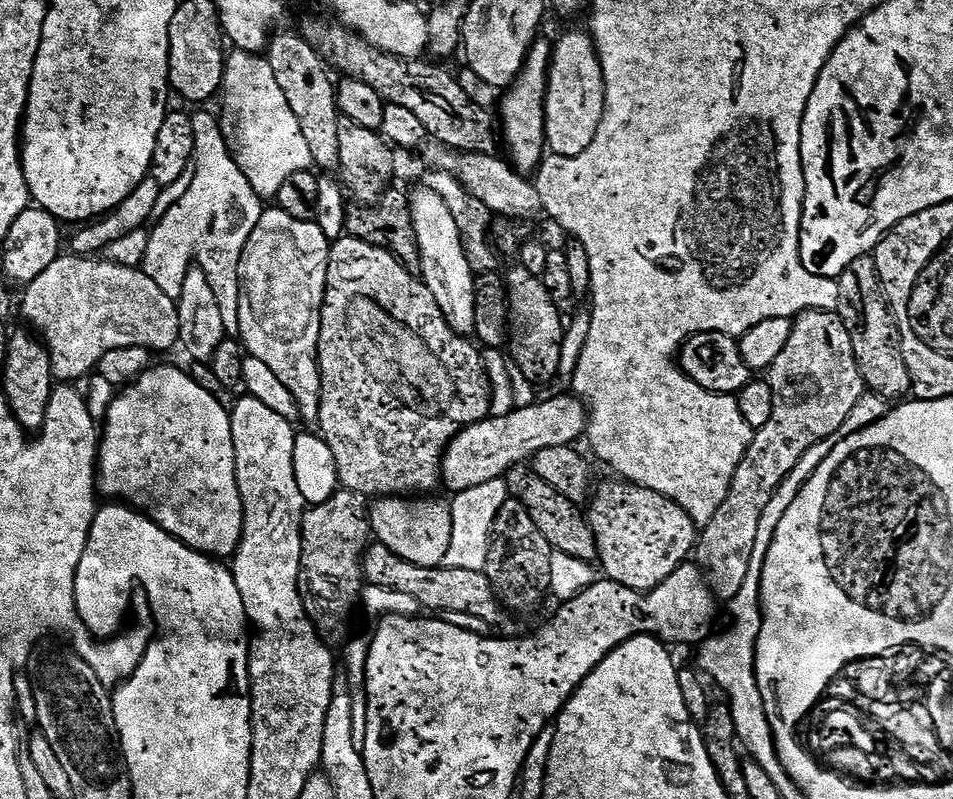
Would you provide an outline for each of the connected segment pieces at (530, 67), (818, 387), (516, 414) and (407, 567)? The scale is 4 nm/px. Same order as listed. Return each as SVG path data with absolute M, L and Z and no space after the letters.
M544 38L533 44L518 78L503 93L504 101L500 104L499 119L502 121L502 140L508 144L507 155L517 172L535 173L546 155L546 130L544 129L544 103L548 94L548 72L552 66L553 45L547 44Z
M810 310L795 317L791 340L782 350L782 354L774 358L771 368L767 369L766 379L774 390L774 414L770 422L753 435L744 461L736 467L730 490L726 494L726 502L722 502L714 518L710 518L710 522L703 525L694 549L695 563L700 565L706 582L720 602L732 601L745 585L758 537L758 526L761 525L762 514L765 513L776 488L782 486L783 480L798 466L799 460L812 446L835 437L836 431L844 425L846 418L850 418L854 406L858 406L866 391L862 370L854 356L854 342L850 342L850 330L840 317L839 311Z
M572 394L543 400L525 408L516 408L505 416L489 415L488 419L462 429L448 443L440 462L443 487L448 487L452 494L474 490L474 486L507 477L511 468L531 461L542 450L575 445L576 439L579 436L581 439L588 427L589 409L584 401Z
M379 542L369 543L368 551L364 553L364 579L374 586L386 586L386 590L410 594L420 603L421 609L428 611L429 608L432 614L447 614L452 618L469 616L484 624L500 624L506 615L506 609L496 595L496 588L490 582L487 571L418 566L414 562L406 562L406 558L398 558L398 554Z

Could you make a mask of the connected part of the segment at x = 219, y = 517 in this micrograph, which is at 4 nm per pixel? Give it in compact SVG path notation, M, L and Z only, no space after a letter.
M153 366L143 372L137 380L127 385L109 406L108 415L102 421L102 439L99 441L98 457L98 488L116 502L123 502L138 512L144 513L148 519L153 520L159 528L166 530L176 540L181 540L187 548L201 552L203 556L213 558L231 558L236 555L242 530L244 529L244 507L242 498L238 494L236 481L236 459L234 458L234 438L232 437L232 417L227 407L220 405L221 397L214 393L207 393L202 386L189 375L184 368L159 368Z

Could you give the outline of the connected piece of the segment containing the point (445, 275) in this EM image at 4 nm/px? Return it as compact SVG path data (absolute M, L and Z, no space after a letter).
M423 186L417 188L416 193L411 193L410 203L414 230L420 243L419 275L430 294L434 294L434 302L438 302L446 322L450 322L457 336L471 337L476 331L477 273L472 270L458 234L458 222L454 222L454 214L450 214L446 202L442 202L434 190Z

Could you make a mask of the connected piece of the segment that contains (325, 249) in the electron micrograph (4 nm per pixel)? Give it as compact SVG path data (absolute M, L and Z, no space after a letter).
M268 206L265 207L258 226L254 226L254 234L250 234L250 238L246 242L246 250L240 259L239 339L242 341L247 355L258 358L261 362L266 362L266 366L270 366L270 370L274 370L274 375L282 381L282 386L286 386L286 390L290 390L294 394L294 400L300 411L300 420L303 421L303 423L306 422L312 425L315 425L320 418L320 319L322 318L322 310L324 309L326 278L328 277L328 259L331 253L332 249L329 240L326 238L326 234L322 234L322 230L315 222L290 218L290 214L286 214L279 206Z

